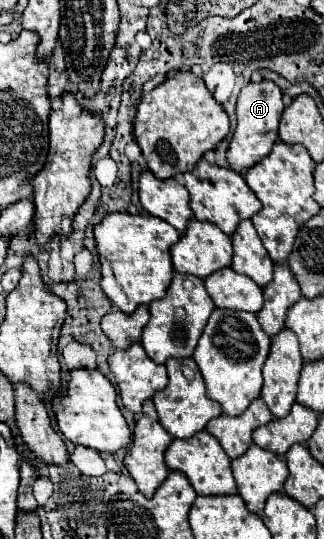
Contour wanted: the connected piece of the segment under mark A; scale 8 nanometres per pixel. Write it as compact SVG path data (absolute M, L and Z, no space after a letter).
M260 81L260 83L248 83L236 103L236 131L232 135L226 159L228 167L240 175L248 171L252 165L256 165L262 157L270 153L274 143L278 141L278 121L284 111L282 103L282 91L272 81Z

